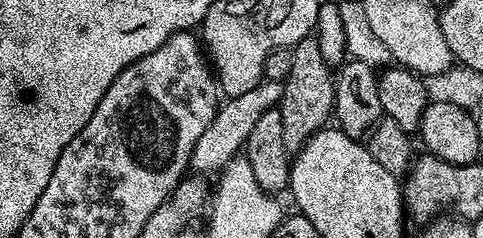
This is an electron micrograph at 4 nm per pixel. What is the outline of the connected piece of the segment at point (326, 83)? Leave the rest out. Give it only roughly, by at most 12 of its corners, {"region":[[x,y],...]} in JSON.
{"region":[[297,42],[278,109],[289,152],[329,125],[333,67]]}

